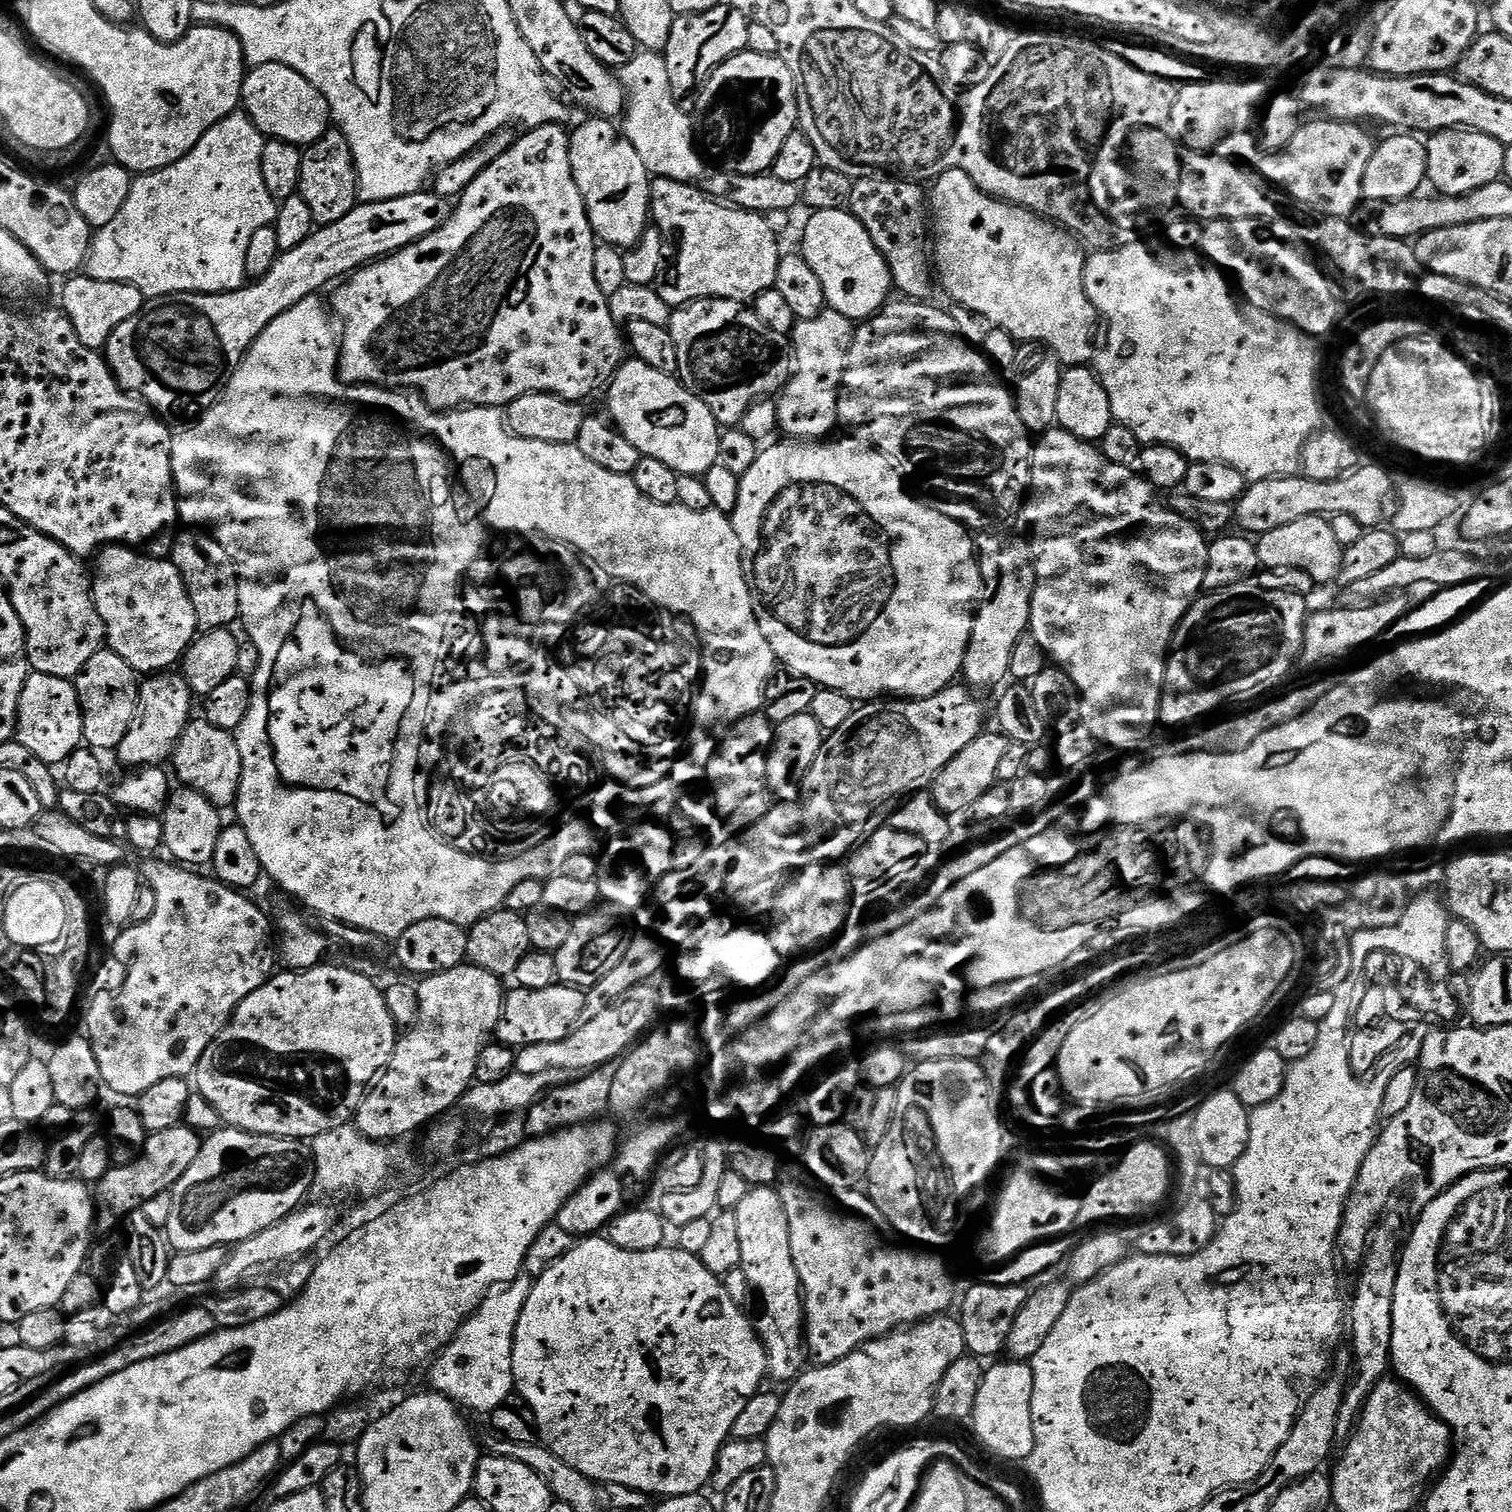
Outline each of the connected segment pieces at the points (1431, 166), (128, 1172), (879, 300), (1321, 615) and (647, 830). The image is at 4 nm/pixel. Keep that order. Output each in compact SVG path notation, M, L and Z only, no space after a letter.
M1444 128L1441 132L1433 132L1426 140L1428 150L1428 179L1437 193L1446 196L1466 196L1468 193L1486 186L1490 182L1501 179L1504 174L1505 145L1499 144L1490 134L1474 132L1470 128Z
M187 1126L171 1128L170 1130L155 1129L144 1143L142 1151L127 1162L117 1163L95 1185L94 1195L98 1209L98 1224L104 1230L112 1230L116 1223L123 1221L134 1212L141 1211L150 1198L175 1189L176 1184L190 1170L194 1158L198 1158L201 1133Z
M822 210L809 215L804 228L802 255L810 262L810 270L818 274L822 290L828 299L827 307L853 322L863 322L876 315L889 303L888 291L893 291L892 271L882 258L878 246L870 238L866 226L858 222L851 211Z
M1389 594L1383 598L1377 599L1375 602L1364 602L1361 603L1359 606L1352 606L1356 608L1324 608L1321 610L1321 612L1313 611L1311 615L1309 615L1308 619L1304 622L1304 650L1302 653L1302 660L1303 663L1308 664L1320 664L1323 662L1323 660L1336 660L1339 658L1339 656L1344 656L1347 654L1347 652L1352 652L1355 650L1355 648L1360 648L1363 646L1363 644L1368 644L1371 642L1371 640L1376 640L1379 638L1380 635L1387 633L1390 629L1392 629L1403 616L1408 615L1410 609L1413 607L1414 600L1411 595L1408 594Z
M652 823L656 824L636 824L621 836L613 835L613 840L605 846L600 895L609 905L622 910L638 907L644 899L645 903L653 895L662 877L673 871L672 859L676 840L660 825L663 823Z

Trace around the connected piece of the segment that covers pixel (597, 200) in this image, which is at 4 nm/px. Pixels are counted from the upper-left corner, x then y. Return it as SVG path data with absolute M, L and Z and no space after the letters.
M588 118L585 124L571 129L568 141L570 142L570 166L574 170L574 182L578 182L578 190L582 190L582 198L586 206L588 221L597 241L613 244L614 247L627 250L633 248L642 238L642 234L650 227L650 173L648 168L638 158L638 150L629 140L618 131L611 119Z

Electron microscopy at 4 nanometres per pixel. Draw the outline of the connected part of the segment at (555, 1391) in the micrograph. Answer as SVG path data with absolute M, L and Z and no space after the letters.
M584 1238L579 1242L573 1243L572 1249L558 1262L554 1262L554 1266L550 1266L550 1270L546 1270L546 1274L535 1277L532 1289L530 1290L530 1298L526 1298L526 1306L522 1306L522 1318L518 1318L518 1330L514 1334L514 1354L512 1355L512 1361L514 1362L515 1391L518 1393L520 1399L528 1403L530 1410L534 1410L534 1418L538 1422L538 1430L540 1431L539 1439L542 1441L543 1447L551 1450L558 1458L562 1458L562 1462L574 1466L574 1470L578 1470L583 1476L588 1477L589 1480L599 1482L604 1486L612 1484L626 1486L644 1493L645 1497L648 1498L652 1498L652 1496L656 1496L655 1498L667 1498L669 1496L697 1495L703 1489L700 1487L703 1484L705 1487L711 1481L712 1471L716 1465L718 1454L722 1451L725 1444L728 1443L734 1422L738 1419L738 1414L742 1414L742 1410L746 1406L748 1399L761 1391L763 1384L760 1383L766 1380L768 1376L766 1350L758 1338L749 1313L747 1311L744 1313L744 1311L745 1309L741 1305L736 1304L730 1299L730 1294L726 1294L726 1286L721 1277L710 1274L710 1270L706 1270L706 1266L698 1256L686 1254L678 1247L665 1246L655 1248L654 1250L646 1250L645 1252L631 1252L630 1250L622 1250L618 1246L614 1246L607 1238Z

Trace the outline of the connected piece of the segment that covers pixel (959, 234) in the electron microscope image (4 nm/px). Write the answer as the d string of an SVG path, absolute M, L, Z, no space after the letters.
M960 168L946 170L946 174L937 176L931 188L930 212L934 217L934 272L938 277L939 287L940 284L944 287L945 294L952 299L951 303L953 305L961 304L970 310L978 310L978 314L990 318L993 328L1006 330L1006 334L1010 334L1017 342L1046 345L1060 359L1061 365L1087 365L1098 351L1097 341L1096 344L1092 341L1096 336L1098 313L1092 304L1092 300L1086 294L1086 286L1084 285L1086 252L1082 247L1081 241L1073 236L1071 232L1061 227L1061 225L1043 216L1038 216L1034 212L1029 212L1027 208L1021 208L1019 204L1009 204L1007 200L1001 200L995 196L988 195L987 192L983 192L970 178L970 174L966 174Z

